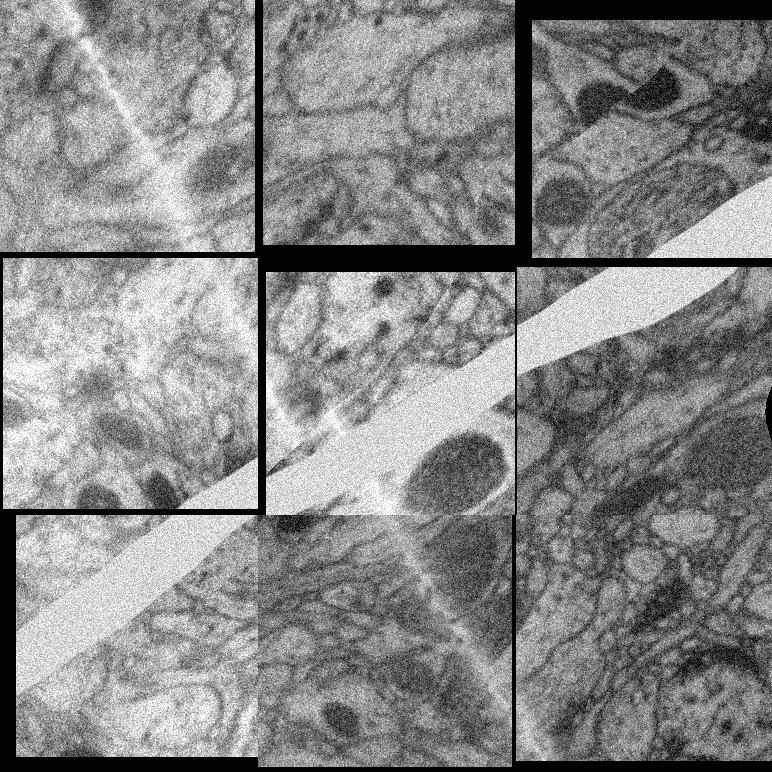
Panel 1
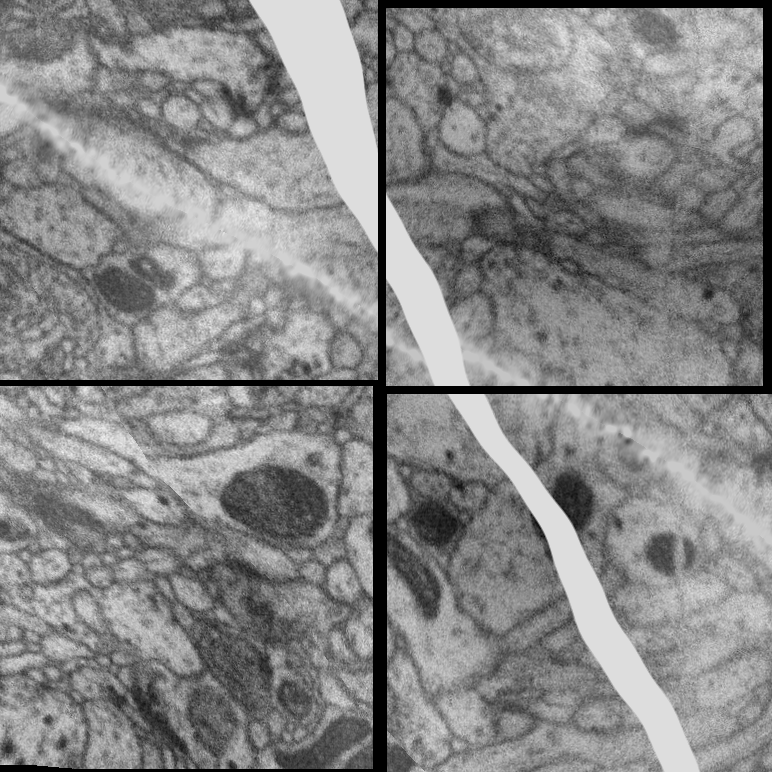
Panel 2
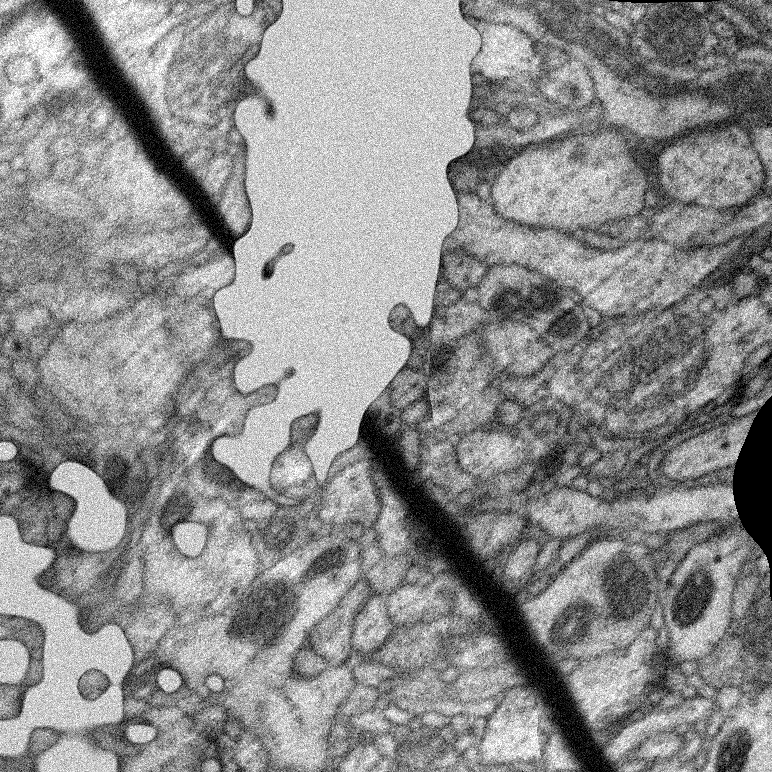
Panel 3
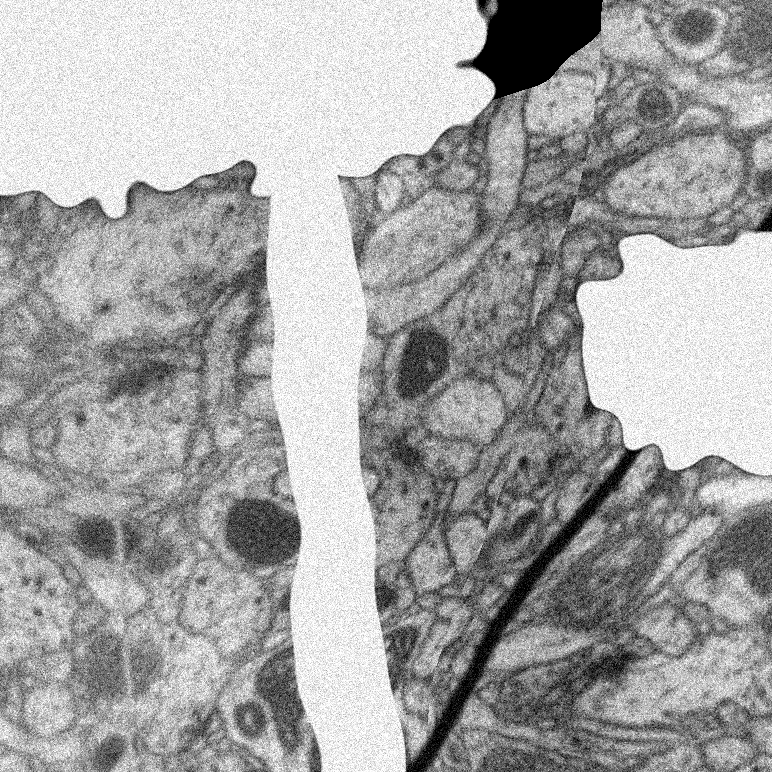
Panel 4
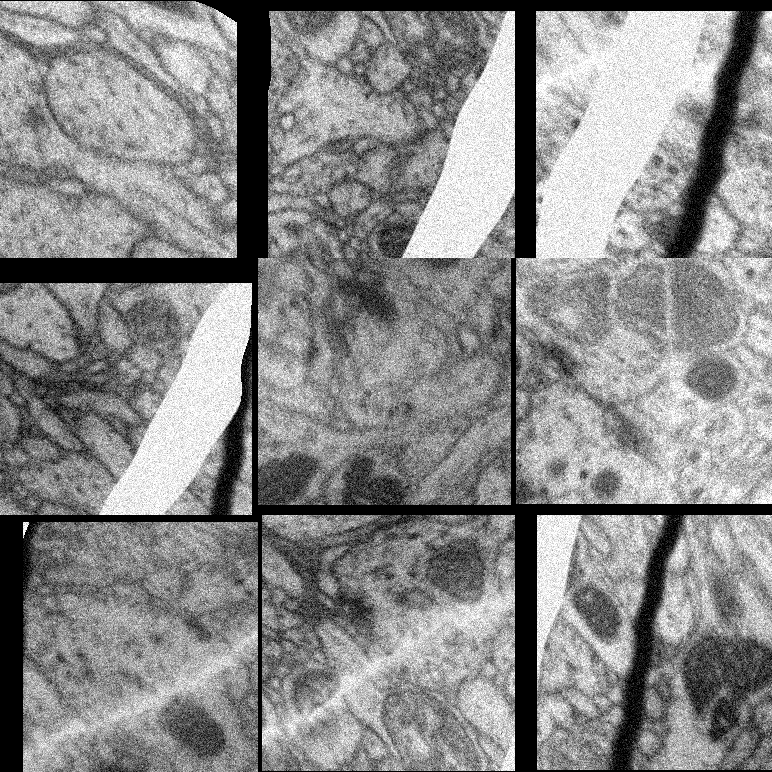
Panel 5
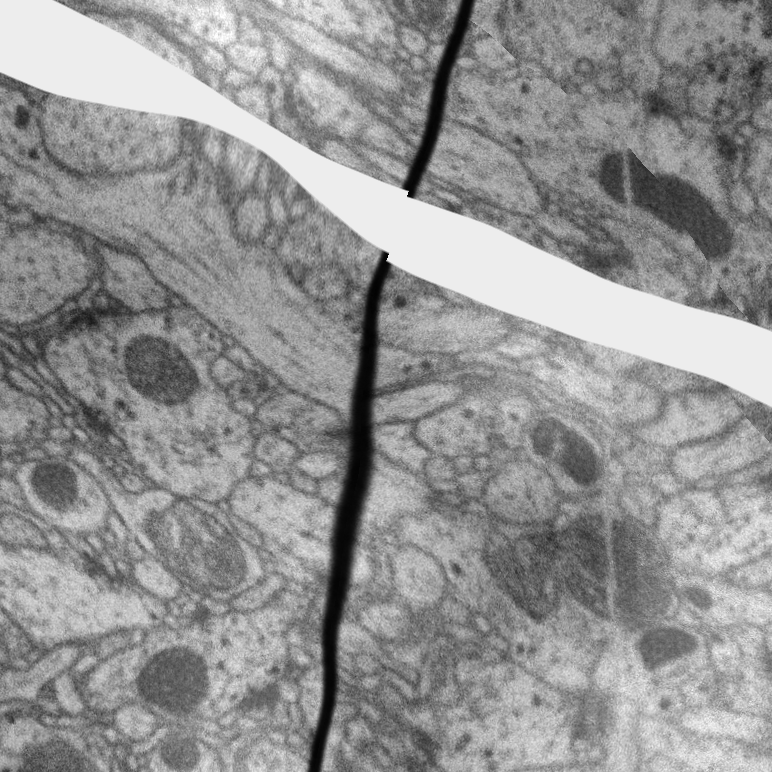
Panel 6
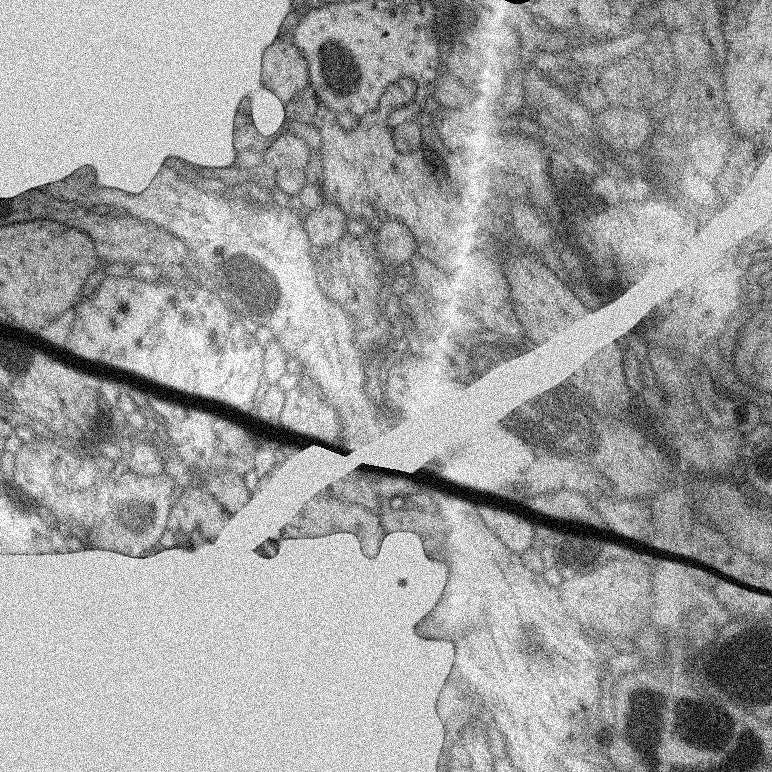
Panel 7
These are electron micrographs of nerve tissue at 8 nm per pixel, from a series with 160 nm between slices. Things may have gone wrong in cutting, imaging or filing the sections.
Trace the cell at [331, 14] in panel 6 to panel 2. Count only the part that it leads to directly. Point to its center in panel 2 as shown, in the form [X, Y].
[181, 54]

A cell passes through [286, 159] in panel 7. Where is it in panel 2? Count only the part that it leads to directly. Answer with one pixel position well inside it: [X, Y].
[224, 264]

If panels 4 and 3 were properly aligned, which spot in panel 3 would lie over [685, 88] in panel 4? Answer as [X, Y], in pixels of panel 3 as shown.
[598, 74]

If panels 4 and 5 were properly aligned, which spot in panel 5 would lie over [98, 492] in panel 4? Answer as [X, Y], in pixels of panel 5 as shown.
[427, 407]

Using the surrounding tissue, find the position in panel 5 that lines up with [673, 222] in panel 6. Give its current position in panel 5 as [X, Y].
[195, 751]

